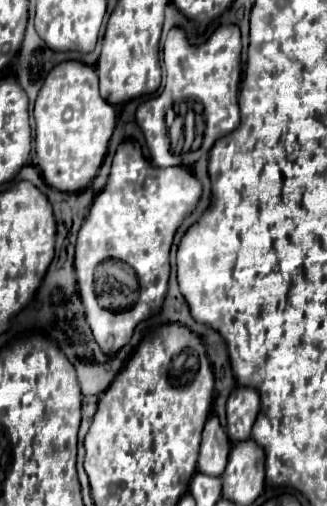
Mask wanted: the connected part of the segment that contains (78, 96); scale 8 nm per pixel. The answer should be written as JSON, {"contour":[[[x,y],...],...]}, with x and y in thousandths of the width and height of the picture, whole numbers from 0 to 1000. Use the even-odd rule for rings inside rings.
{"contour":[[[199,119],[144,146],[107,198],[107,296],[131,356],[193,379],[242,379],[291,352],[352,257],[352,211],[303,186],[297,142],[242,119]]]}

